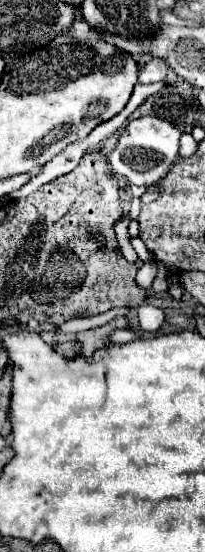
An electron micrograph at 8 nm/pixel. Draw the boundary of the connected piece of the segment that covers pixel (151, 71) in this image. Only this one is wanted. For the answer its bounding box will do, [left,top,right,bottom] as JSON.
[138,58,166,84]

